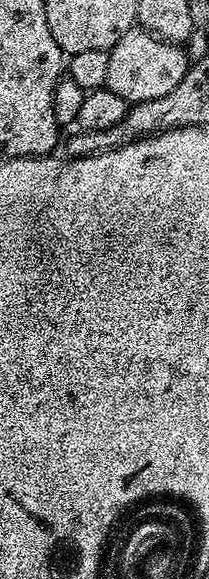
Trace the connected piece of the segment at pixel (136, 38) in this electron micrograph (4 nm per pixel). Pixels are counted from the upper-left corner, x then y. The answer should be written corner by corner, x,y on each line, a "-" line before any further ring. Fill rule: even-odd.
140,26
127,30
127,34
123,34
123,38
119,38
119,42
115,42
115,46
108,51
105,87
111,90
111,94
119,94
119,98
123,98
126,105
147,102
151,98
163,98
163,94
171,94
171,90
175,90
179,82
183,82
191,63
190,57
185,57
181,48
184,47
163,41

